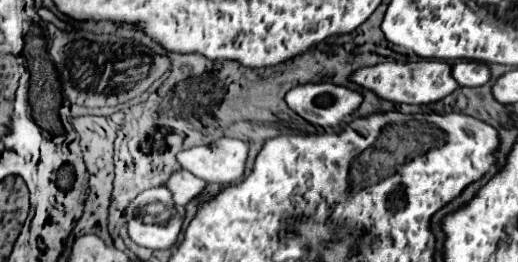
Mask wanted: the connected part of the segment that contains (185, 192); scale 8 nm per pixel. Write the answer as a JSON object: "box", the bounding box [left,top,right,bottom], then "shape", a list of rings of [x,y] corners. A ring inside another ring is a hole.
{"box":[166,170,208,206],"shape":[[[180,170],[180,172],[172,174],[172,178],[168,180],[166,186],[172,190],[174,202],[180,204],[180,206],[186,206],[190,200],[202,196],[208,184],[202,178],[196,178],[194,174]]]}

